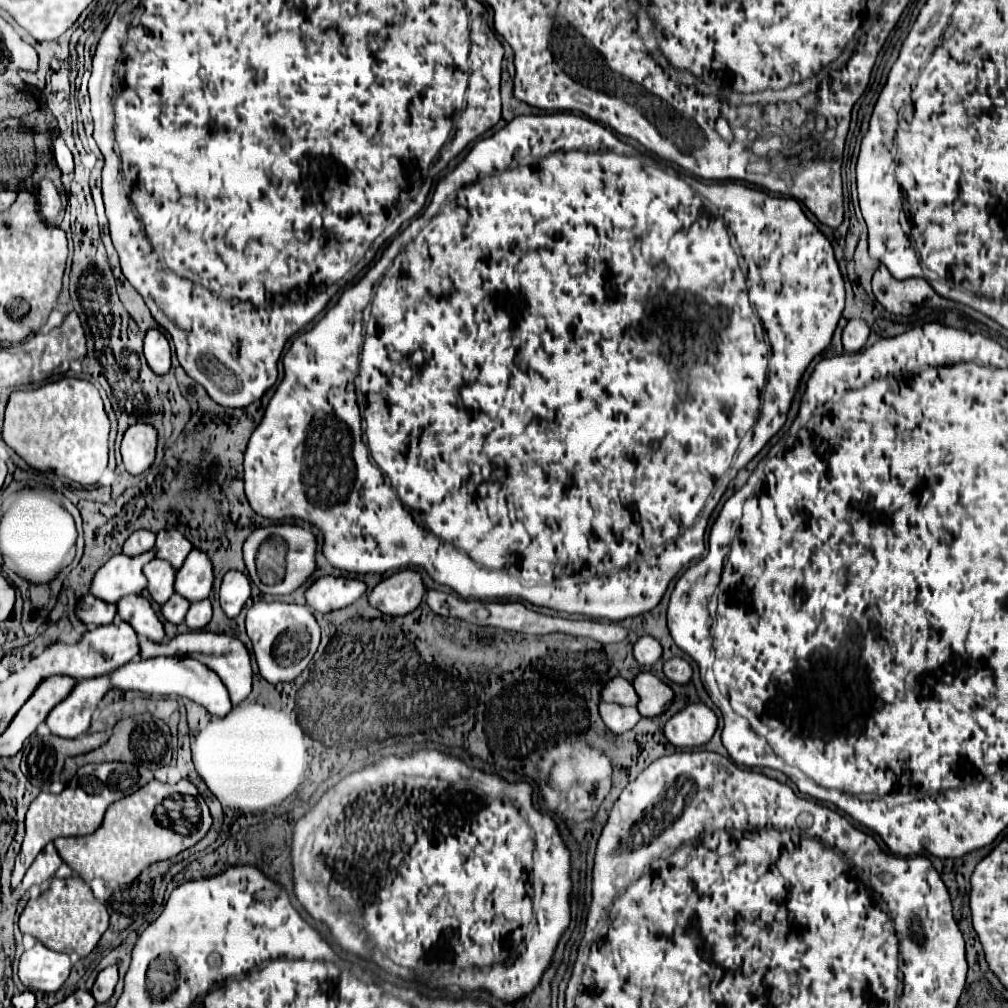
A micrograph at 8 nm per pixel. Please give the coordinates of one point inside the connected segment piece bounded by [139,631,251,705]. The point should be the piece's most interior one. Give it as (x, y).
(227, 656)

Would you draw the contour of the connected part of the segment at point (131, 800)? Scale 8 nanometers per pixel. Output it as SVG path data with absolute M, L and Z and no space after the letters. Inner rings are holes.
M153 779L141 787L141 791L135 791L133 795L127 795L111 804L101 827L93 835L65 837L55 839L53 843L63 863L73 869L71 877L81 877L87 881L85 883L91 887L95 899L104 905L107 887L115 889L117 883L131 885L137 875L149 865L171 859L181 851L193 847L207 835L209 827L211 815L207 803L191 781L183 779L175 785L167 785Z

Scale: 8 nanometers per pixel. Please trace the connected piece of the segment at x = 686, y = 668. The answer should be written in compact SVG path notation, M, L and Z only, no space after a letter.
M673 657L673 659L669 659L669 661L663 663L663 673L665 673L665 677L671 679L673 683L685 685L685 683L691 679L691 665L689 665L685 659Z

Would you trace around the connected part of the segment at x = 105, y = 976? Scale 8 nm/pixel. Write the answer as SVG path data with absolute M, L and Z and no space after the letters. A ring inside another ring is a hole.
M107 967L103 969L99 975L97 975L97 981L91 989L93 997L97 1003L105 1003L111 999L113 991L115 991L115 985L119 981L119 973L117 973L117 967Z

